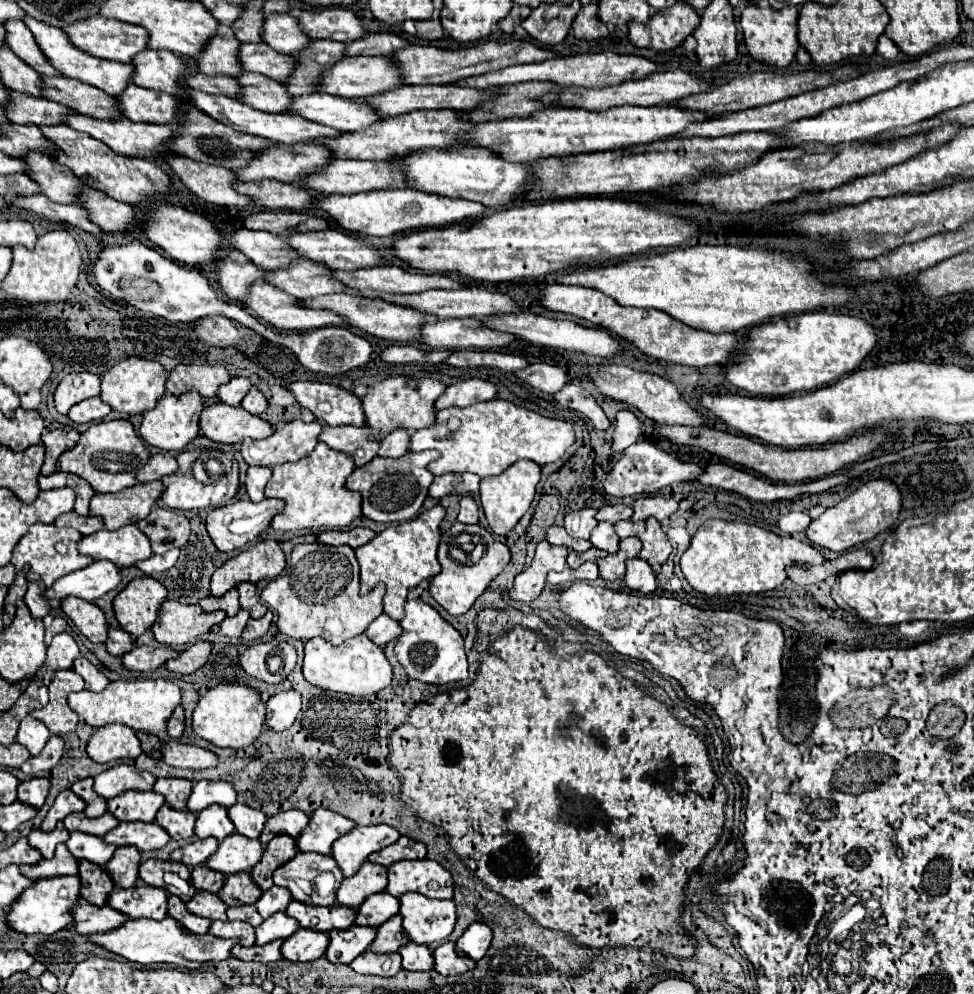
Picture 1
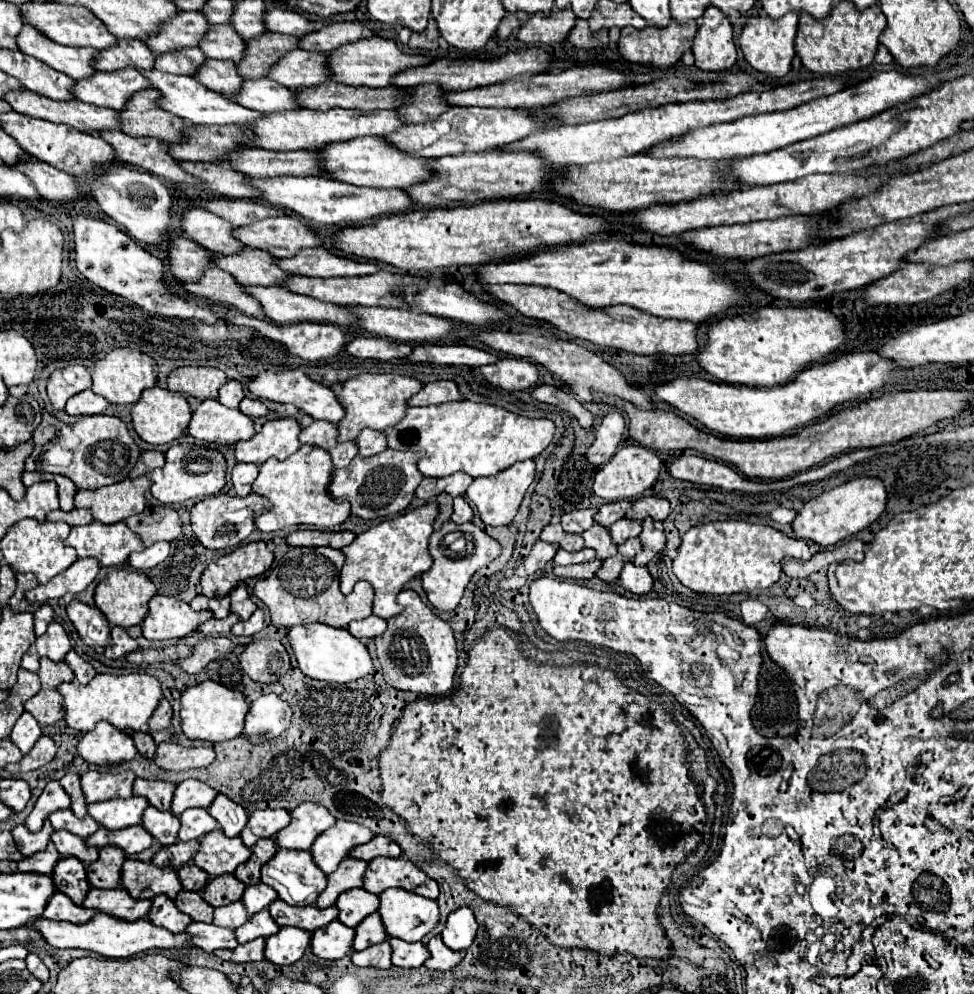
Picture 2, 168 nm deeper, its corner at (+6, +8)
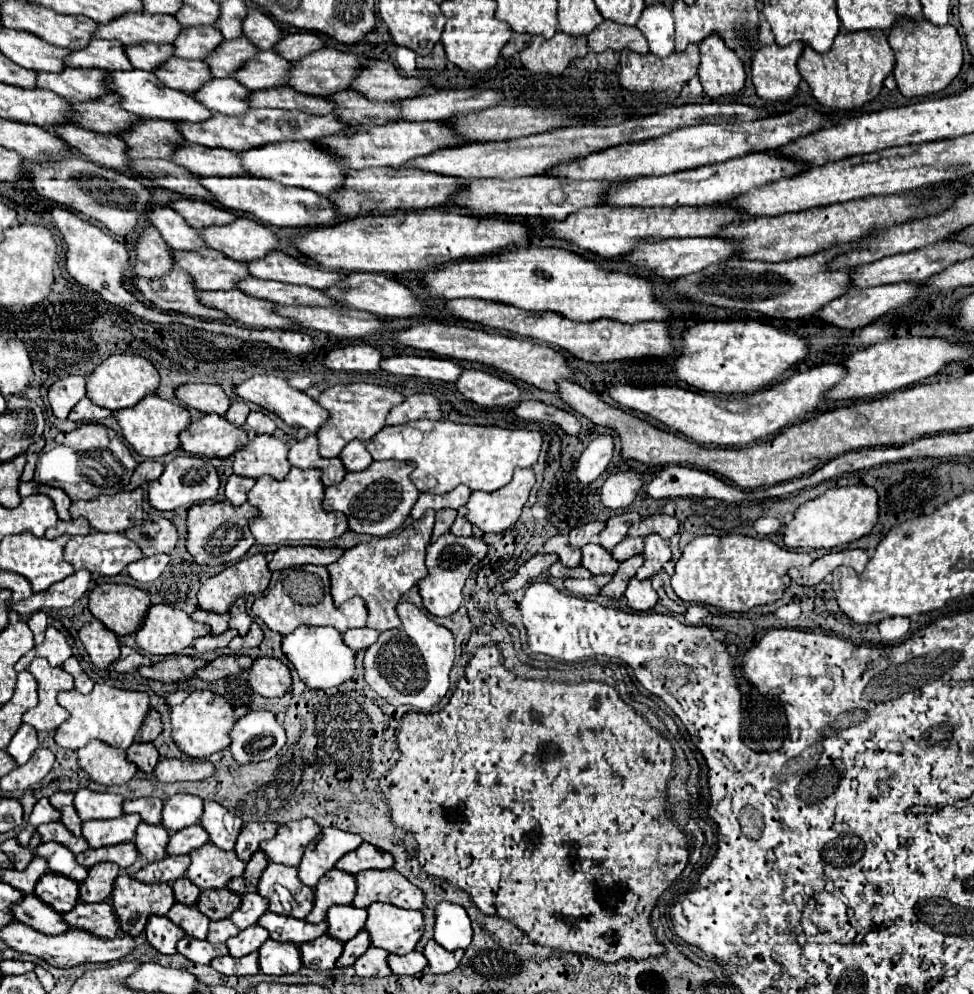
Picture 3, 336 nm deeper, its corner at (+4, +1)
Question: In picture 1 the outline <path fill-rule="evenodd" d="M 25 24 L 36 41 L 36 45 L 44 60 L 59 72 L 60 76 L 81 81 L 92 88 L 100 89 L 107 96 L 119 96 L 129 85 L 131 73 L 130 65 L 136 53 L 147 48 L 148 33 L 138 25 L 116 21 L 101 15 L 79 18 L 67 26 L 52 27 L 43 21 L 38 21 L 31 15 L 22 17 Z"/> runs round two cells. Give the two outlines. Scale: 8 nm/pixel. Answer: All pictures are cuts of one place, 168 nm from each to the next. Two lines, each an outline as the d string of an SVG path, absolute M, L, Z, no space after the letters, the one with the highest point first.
M31 15L22 17L25 24L36 41L36 45L44 60L55 68L55 72L59 72L60 76L68 77L72 80L81 81L86 85L92 85L92 88L100 89L107 93L107 96L119 96L119 93L124 91L129 85L131 73L134 72L130 64L120 64L118 61L100 60L98 57L88 56L87 53L80 52L80 49L75 48L68 42L68 37L64 36L64 31L59 27L52 27L43 21L38 21Z
M101 15L79 18L75 22L68 23L67 26L62 26L62 31L64 36L68 37L68 42L80 49L80 52L98 57L100 60L118 61L120 64L130 64L136 53L147 48L148 33L143 27Z

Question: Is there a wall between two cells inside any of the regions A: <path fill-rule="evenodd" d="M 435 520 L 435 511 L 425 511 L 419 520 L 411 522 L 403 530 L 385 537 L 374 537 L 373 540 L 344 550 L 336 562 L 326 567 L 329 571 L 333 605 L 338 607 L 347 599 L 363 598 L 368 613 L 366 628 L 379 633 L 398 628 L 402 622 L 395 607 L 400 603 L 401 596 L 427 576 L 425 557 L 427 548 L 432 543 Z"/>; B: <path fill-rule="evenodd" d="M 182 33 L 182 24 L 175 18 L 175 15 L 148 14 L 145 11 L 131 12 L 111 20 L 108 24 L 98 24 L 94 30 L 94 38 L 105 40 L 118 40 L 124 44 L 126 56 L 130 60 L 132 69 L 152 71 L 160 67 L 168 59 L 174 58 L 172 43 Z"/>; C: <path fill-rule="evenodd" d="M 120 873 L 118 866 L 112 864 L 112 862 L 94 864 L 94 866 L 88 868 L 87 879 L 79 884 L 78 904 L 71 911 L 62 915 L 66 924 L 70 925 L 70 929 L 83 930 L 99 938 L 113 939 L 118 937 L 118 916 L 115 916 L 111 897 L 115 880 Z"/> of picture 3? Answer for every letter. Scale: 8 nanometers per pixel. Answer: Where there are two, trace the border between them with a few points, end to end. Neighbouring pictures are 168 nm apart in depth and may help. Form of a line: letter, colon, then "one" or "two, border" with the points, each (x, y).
A: one
B: two, border (171, 44), (165, 42), (140, 42), (124, 45)
C: two, border (110, 900), (97, 902), (78, 901)

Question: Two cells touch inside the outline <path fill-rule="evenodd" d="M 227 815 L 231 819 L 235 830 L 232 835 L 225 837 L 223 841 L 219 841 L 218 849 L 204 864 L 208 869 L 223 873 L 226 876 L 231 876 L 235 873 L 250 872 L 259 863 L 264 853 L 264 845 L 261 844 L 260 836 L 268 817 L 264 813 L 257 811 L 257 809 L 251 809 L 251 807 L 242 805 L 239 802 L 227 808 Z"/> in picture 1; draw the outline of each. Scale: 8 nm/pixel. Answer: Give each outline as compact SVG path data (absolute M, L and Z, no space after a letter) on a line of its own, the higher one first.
M239 802L227 808L227 815L235 827L234 833L239 833L239 836L247 837L248 840L260 838L268 818L257 809Z
M232 833L219 841L218 849L204 864L208 869L223 875L231 876L235 873L250 872L264 853L264 845L260 838L250 839Z

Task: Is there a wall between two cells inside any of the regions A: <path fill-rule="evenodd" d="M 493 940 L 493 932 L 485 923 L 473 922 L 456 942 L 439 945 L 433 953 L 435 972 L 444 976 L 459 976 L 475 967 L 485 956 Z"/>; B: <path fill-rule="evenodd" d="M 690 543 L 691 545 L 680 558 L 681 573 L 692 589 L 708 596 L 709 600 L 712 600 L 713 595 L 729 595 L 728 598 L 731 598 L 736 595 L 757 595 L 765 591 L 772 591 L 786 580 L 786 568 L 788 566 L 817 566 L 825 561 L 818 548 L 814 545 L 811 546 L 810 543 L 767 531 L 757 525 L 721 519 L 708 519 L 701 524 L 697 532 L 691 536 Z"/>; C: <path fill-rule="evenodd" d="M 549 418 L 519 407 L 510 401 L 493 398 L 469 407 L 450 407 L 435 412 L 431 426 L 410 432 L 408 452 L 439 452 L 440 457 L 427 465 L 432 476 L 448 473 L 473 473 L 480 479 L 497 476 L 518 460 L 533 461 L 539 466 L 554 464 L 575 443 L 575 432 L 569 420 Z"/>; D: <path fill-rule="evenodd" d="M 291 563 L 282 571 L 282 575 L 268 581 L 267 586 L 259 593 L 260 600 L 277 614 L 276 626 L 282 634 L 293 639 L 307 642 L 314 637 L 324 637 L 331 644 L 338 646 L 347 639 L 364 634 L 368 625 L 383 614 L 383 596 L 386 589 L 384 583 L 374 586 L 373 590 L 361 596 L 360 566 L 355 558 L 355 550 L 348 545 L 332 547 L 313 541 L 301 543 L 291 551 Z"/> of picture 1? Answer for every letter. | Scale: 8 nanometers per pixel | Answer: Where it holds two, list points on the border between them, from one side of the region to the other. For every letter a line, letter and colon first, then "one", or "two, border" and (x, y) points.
A: two, border (455, 942), (454, 949), (460, 955), (468, 956), (475, 961)
B: one
C: one
D: one

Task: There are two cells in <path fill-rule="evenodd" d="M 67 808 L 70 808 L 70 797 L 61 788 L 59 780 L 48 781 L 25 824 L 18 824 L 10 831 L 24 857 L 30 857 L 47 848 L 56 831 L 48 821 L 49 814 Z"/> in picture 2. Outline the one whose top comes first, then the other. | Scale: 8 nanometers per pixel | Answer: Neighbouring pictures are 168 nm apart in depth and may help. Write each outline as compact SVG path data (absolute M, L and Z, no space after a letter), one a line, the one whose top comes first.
M59 780L48 781L33 810L27 816L25 825L32 832L40 831L44 821L48 820L49 814L67 808L70 808L70 797L61 788Z
M45 820L40 831L32 832L25 824L18 824L10 833L19 848L19 852L21 852L24 857L30 857L47 848L51 836L53 836L55 831L51 823Z

